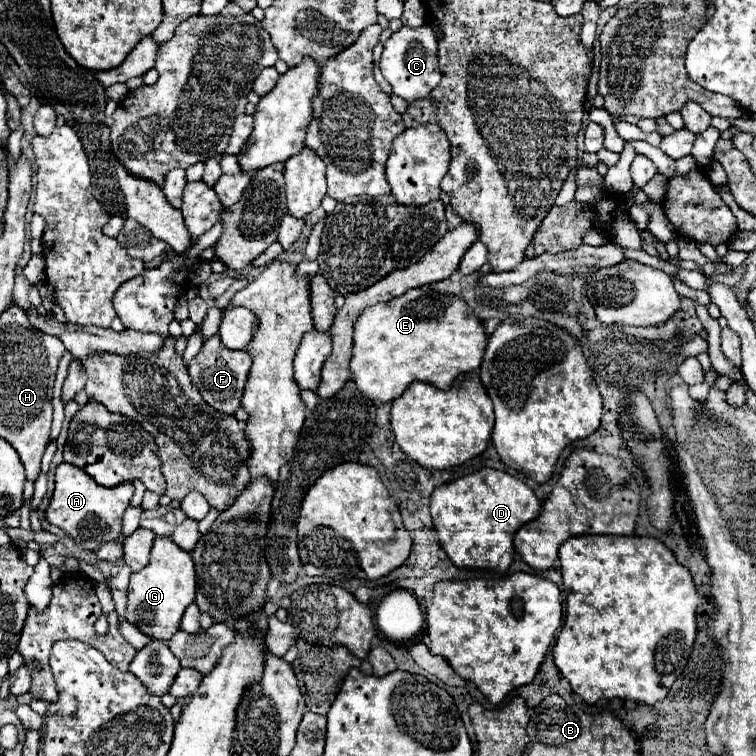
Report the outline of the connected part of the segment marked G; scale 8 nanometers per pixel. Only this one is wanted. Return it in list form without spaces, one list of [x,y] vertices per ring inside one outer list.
[[[158,536],[150,552],[150,562],[140,572],[130,574],[126,620],[150,638],[170,640],[170,636],[180,630],[182,614],[186,606],[194,602],[194,592],[196,572],[190,552],[182,552],[182,548],[178,548],[170,538]]]

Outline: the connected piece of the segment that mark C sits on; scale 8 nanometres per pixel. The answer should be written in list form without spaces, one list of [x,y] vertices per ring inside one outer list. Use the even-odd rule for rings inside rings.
[[[420,26],[420,28],[400,28],[386,40],[382,60],[380,60],[380,70],[384,78],[392,84],[392,90],[396,96],[414,102],[418,98],[424,98],[430,94],[432,88],[440,84],[440,70],[438,70],[438,42],[436,34],[430,26]]]

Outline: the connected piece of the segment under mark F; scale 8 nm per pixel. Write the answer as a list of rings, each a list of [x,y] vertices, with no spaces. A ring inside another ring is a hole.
[[[218,334],[212,336],[208,342],[204,342],[198,356],[188,364],[188,374],[192,378],[192,384],[200,390],[200,396],[206,400],[208,406],[222,414],[236,414],[236,410],[242,406],[242,390],[250,372],[250,354],[246,350],[226,350],[222,348],[222,342],[218,340]]]

